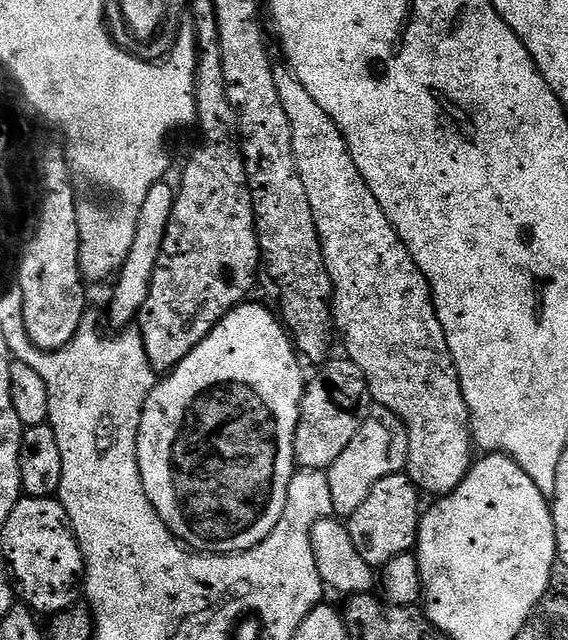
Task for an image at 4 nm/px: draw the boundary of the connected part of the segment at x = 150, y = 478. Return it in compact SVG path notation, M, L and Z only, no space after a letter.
M243 301L218 321L210 330L210 335L184 356L179 366L165 375L166 378L157 383L151 390L148 400L140 416L138 429L138 467L140 480L144 484L144 492L152 504L152 508L160 516L160 520L174 533L174 537L183 546L200 554L239 554L241 550L251 550L258 546L276 528L280 516L284 512L284 504L288 496L288 484L296 472L294 460L294 441L298 416L302 407L302 394L306 390L307 379L302 378L302 366L294 343L279 315L274 314L266 306L258 302Z

